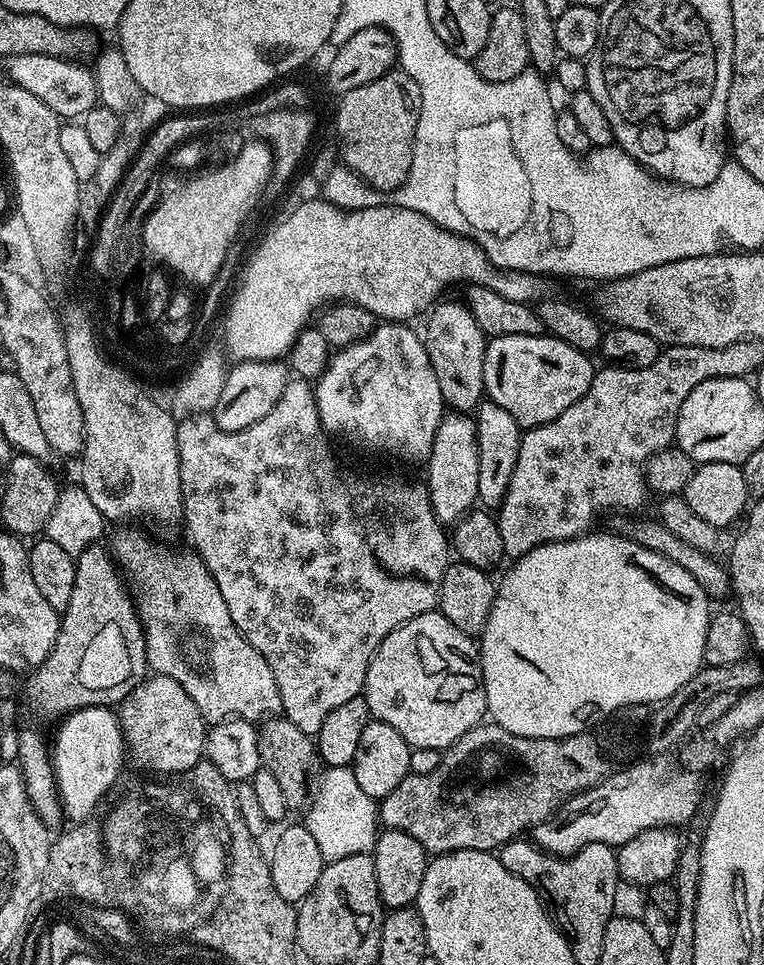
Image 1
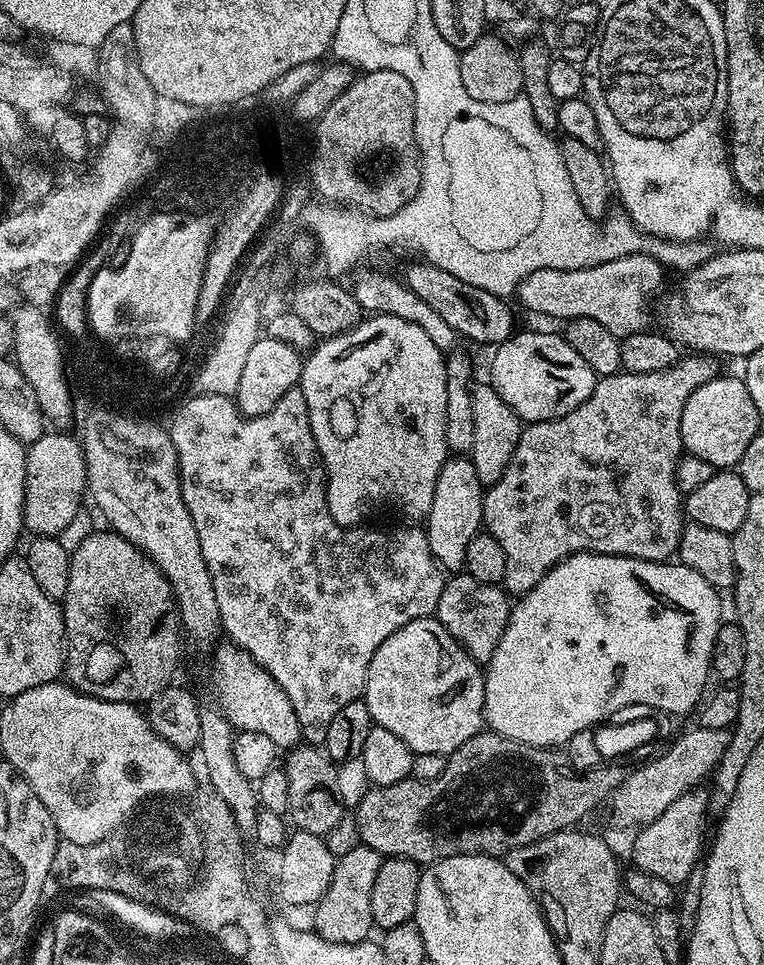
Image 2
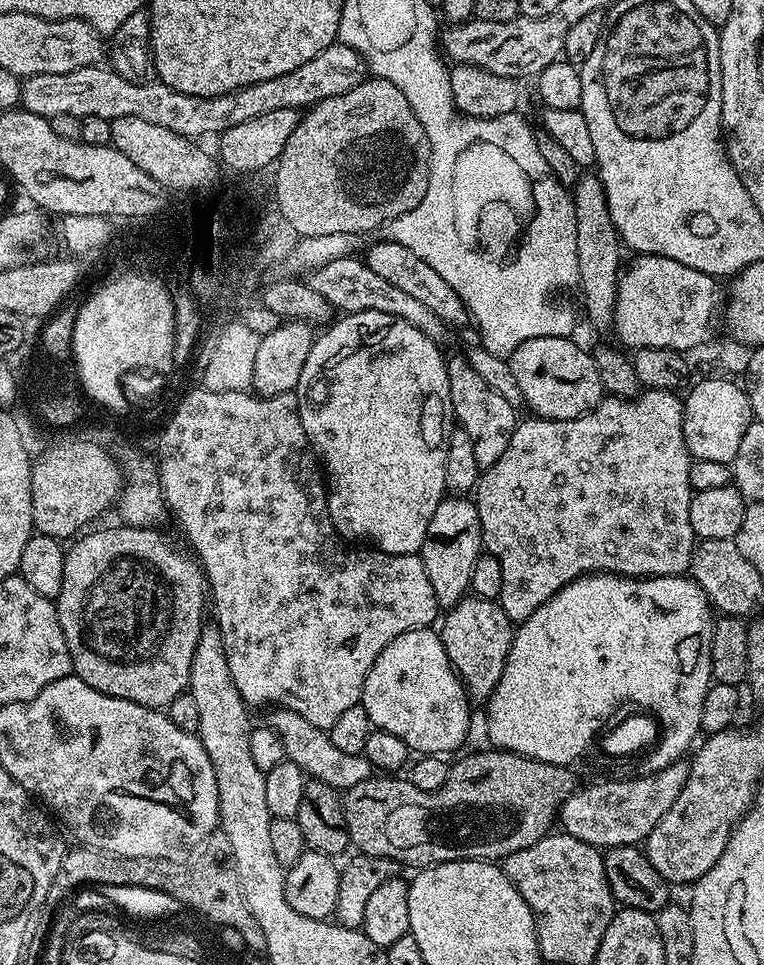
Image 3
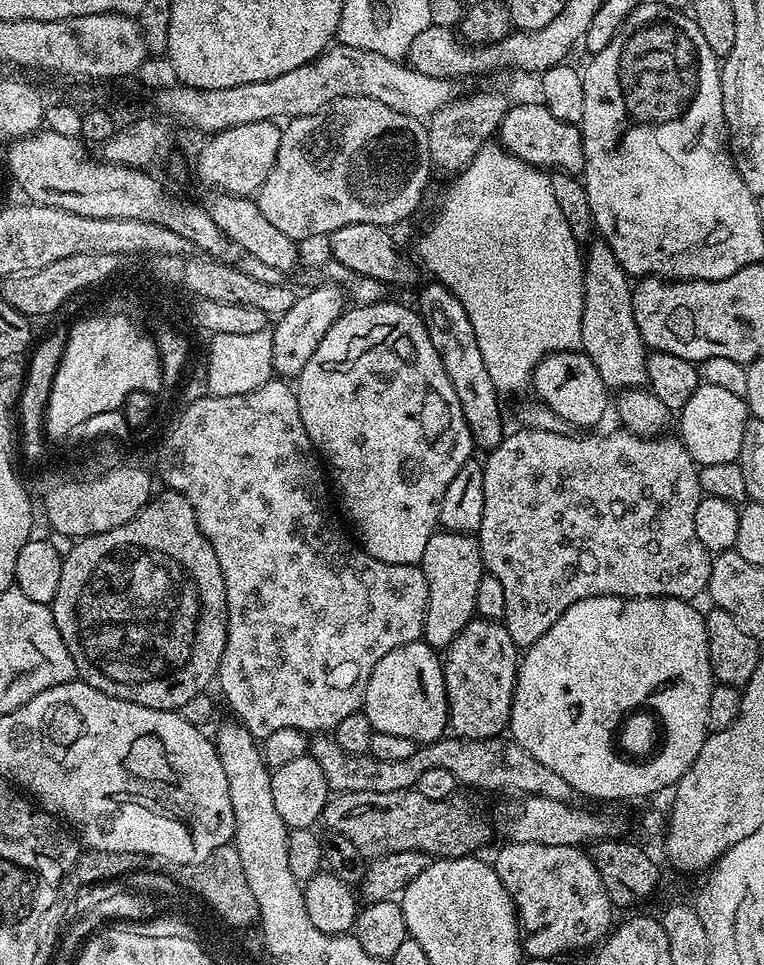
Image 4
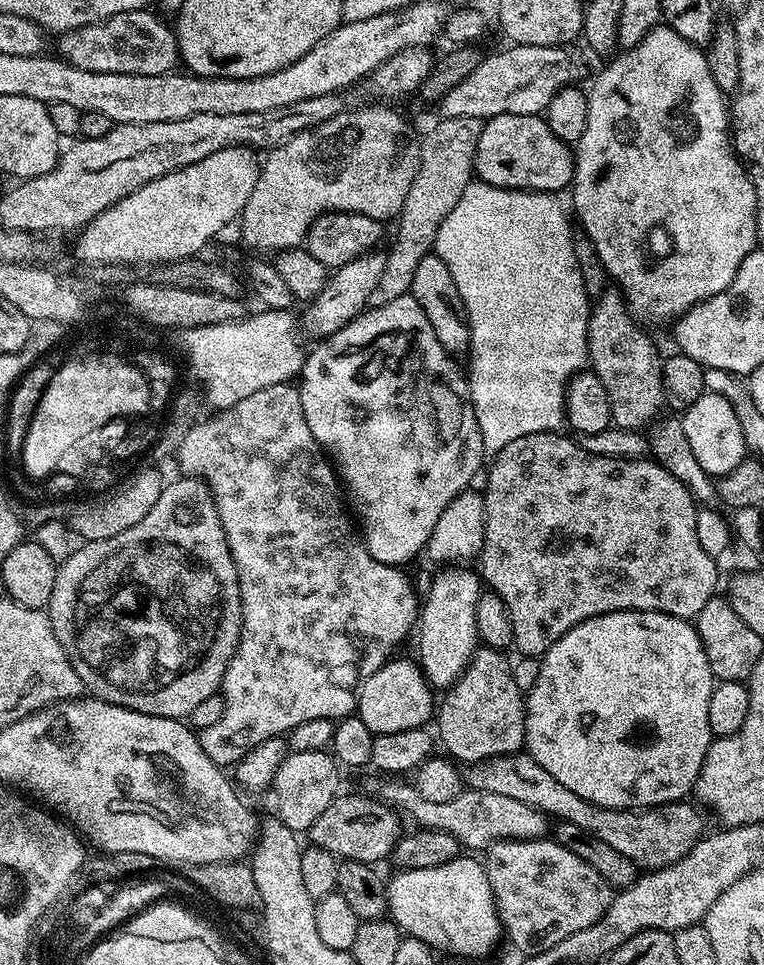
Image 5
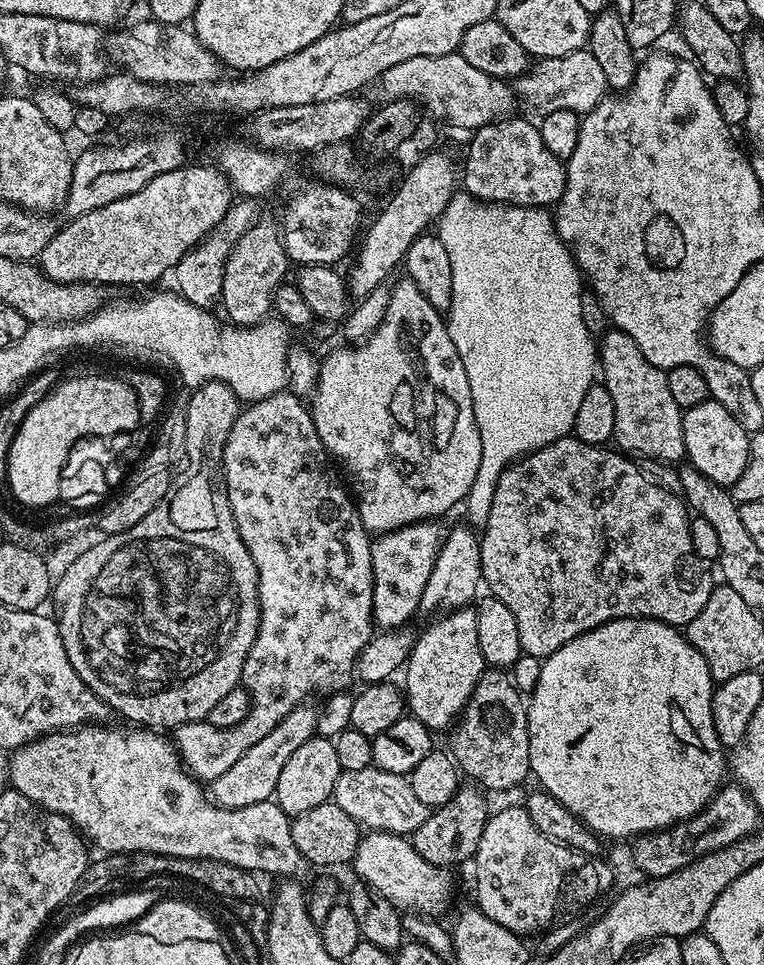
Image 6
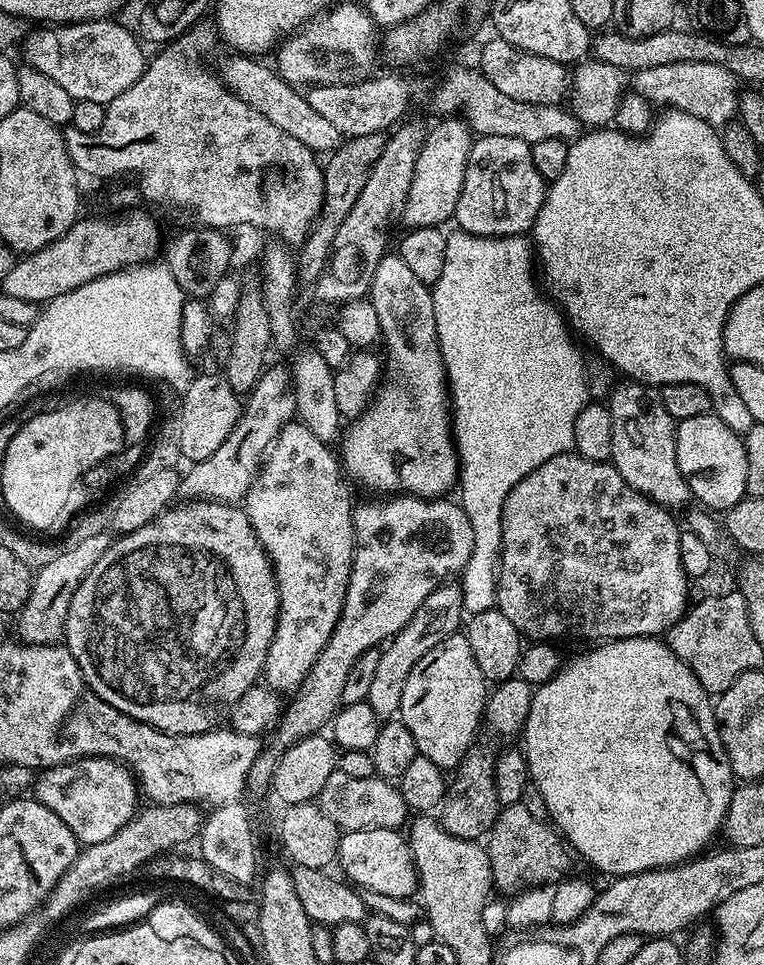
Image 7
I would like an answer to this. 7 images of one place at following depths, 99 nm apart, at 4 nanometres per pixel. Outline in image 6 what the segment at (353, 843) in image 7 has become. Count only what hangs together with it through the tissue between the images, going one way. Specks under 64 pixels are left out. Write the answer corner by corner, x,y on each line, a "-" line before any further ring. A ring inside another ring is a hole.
373,832
360,841
356,857
350,868
357,872
363,883
378,889
392,904
401,910
409,908
424,916
436,916
448,908
452,896
452,880
449,869
436,868
422,858
412,845
411,839
396,836
393,832

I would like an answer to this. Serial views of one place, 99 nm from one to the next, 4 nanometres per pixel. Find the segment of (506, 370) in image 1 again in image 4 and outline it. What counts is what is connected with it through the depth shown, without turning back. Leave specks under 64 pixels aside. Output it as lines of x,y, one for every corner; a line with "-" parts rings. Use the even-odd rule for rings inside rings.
582,350
549,352
536,363
530,381
536,387
539,399
554,413
561,415
573,429
592,430
596,423
610,412
610,390
598,374
598,366

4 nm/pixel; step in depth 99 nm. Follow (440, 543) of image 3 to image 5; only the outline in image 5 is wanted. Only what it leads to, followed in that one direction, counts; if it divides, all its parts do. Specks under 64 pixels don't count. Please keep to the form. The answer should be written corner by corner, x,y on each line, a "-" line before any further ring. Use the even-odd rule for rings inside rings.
444,566
432,580
428,597
423,597
418,612
420,657
418,663
425,680
436,690
447,690
468,669
470,658
478,647
476,611
482,591
482,580
468,566

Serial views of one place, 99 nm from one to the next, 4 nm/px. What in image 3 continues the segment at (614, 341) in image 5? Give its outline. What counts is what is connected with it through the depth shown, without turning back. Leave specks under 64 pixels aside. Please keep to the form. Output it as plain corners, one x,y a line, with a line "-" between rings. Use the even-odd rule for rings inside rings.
584,174
570,188
574,218
576,219
576,241
578,242
578,292
584,295
584,312
592,324
612,324
612,315
618,294
618,282
622,271
622,245
606,202
606,190
600,177

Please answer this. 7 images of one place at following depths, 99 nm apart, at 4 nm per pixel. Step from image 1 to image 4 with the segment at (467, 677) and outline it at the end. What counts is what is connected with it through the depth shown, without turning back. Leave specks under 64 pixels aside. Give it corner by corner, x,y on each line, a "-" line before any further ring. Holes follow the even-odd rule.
419,639
390,650
366,682
362,711
370,718
373,732
398,734
398,738
410,738
417,746
441,739
449,731
448,699
437,649

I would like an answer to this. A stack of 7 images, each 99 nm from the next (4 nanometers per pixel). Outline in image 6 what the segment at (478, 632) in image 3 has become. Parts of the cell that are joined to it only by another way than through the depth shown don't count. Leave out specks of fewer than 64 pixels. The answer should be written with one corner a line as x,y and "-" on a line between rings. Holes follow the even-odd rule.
486,670
481,674
450,735
452,759
459,764
461,773
467,779
469,776
472,779
469,781
475,782
481,789
489,793
508,792
524,779
529,779
532,767
528,710
507,671

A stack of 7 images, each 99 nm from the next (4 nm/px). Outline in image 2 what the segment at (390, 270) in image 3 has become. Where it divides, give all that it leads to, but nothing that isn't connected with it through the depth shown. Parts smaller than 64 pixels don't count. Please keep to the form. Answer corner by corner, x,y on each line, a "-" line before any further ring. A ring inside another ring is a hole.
427,262
419,263
412,264
405,270
402,274
403,284
452,327
457,337
464,339
465,336
476,344
495,346
506,342
517,331
518,325
512,317
512,308
507,299
478,290
478,286
470,286
470,282
462,282
462,278
454,278
454,274
446,274
446,270
438,266

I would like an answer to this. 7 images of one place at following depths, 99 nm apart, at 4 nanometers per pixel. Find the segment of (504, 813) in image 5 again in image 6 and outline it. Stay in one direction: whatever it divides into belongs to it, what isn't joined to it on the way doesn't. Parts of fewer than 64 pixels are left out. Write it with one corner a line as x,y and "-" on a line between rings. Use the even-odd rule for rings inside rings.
378,767
341,772
332,791
332,800
354,818
357,824
373,832
393,832
396,836
411,837
422,822
426,822
429,808
410,790
407,776
390,774

